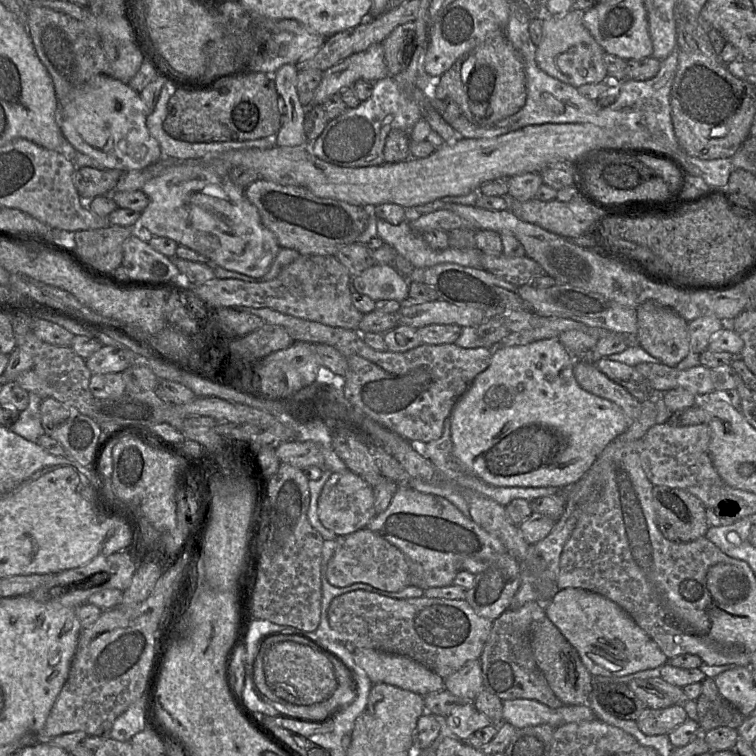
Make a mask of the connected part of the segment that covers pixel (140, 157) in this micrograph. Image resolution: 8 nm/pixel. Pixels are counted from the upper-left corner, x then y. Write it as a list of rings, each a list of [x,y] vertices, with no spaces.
[[[105,74],[92,77],[75,88],[69,102],[60,106],[60,128],[72,149],[86,154],[106,169],[122,172],[142,170],[163,155],[159,143],[146,127],[147,111],[140,93]]]

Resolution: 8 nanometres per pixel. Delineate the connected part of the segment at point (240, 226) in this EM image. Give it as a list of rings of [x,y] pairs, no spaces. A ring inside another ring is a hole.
[[[219,158],[189,159],[170,166],[142,187],[141,191],[148,197],[149,204],[140,214],[137,230],[147,236],[174,240],[178,245],[205,256],[211,265],[250,277],[260,277],[271,266],[280,246],[274,234],[262,224],[257,208],[245,197],[244,189],[231,181],[230,169]]]

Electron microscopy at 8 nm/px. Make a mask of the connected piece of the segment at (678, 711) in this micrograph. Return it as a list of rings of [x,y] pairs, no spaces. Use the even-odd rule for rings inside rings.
[[[682,704],[662,709],[649,709],[636,722],[645,735],[668,735],[688,718]]]

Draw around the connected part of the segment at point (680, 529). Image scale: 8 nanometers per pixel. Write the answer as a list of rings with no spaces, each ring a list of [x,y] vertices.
[[[667,486],[653,487],[657,525],[663,536],[674,542],[691,542],[709,529],[705,505],[693,494]]]

